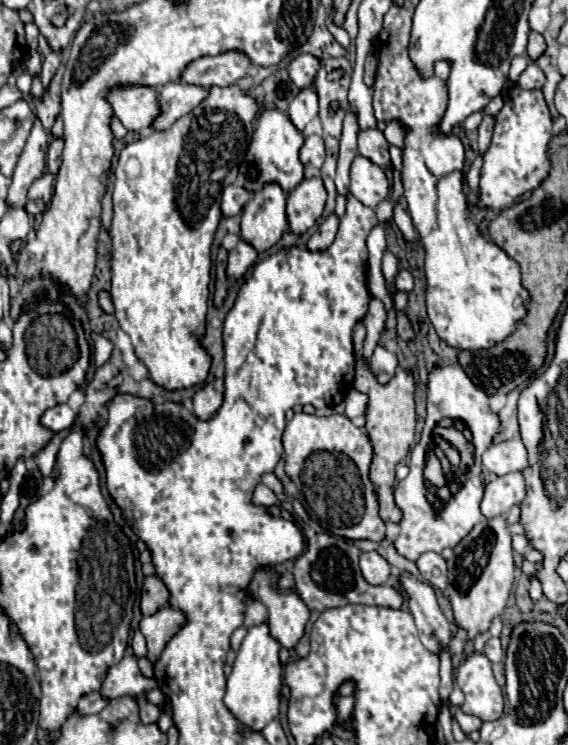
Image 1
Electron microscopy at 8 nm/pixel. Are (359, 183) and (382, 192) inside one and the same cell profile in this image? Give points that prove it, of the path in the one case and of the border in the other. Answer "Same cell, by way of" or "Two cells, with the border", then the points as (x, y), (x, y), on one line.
Same cell, by way of (371, 185)

